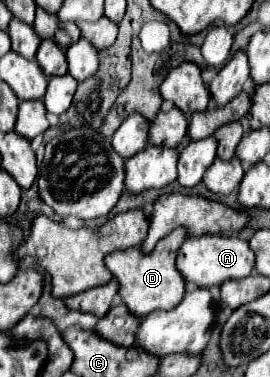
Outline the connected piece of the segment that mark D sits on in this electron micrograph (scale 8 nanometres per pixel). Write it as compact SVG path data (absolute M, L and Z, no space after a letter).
M176 229L168 237L164 237L152 253L144 253L140 247L130 247L126 251L114 251L104 261L110 273L120 281L120 295L124 305L138 317L152 313L154 309L172 309L178 301L184 299L186 279L178 275L178 267L174 263L174 255L178 255L178 247L188 239L186 229Z

